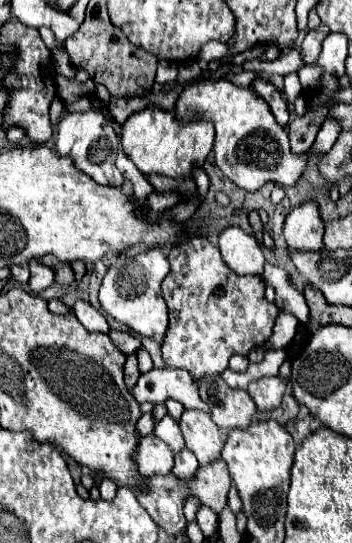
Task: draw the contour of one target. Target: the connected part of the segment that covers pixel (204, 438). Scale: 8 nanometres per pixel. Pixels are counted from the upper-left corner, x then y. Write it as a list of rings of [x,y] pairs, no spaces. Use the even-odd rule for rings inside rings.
[[[186,410],[180,418],[180,430],[184,434],[186,448],[198,458],[200,466],[208,466],[220,460],[226,434],[212,422],[208,412]]]

